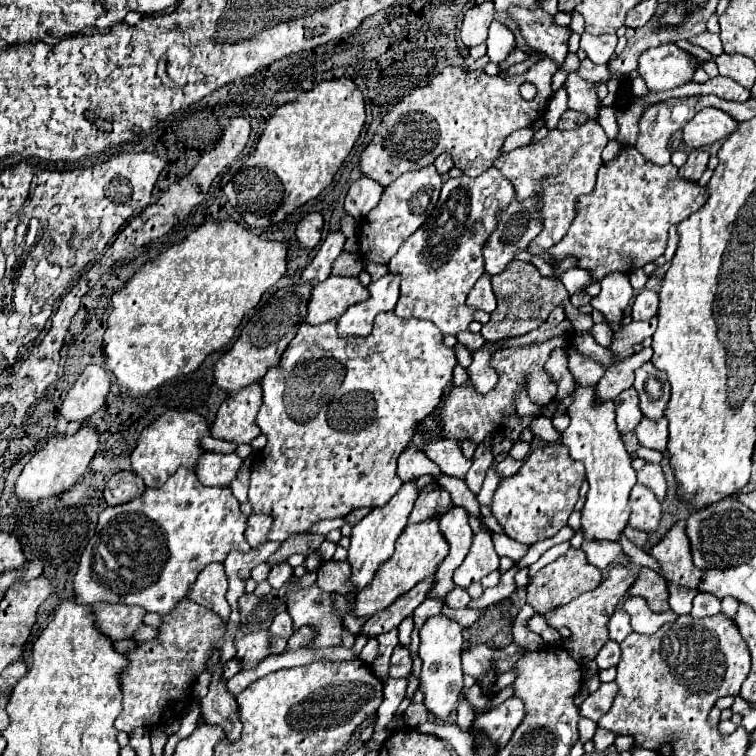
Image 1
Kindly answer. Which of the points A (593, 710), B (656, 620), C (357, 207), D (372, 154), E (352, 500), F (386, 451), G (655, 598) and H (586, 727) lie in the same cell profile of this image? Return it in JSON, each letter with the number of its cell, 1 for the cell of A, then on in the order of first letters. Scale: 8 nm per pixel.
{"A":1,"B":2,"C":3,"D":4,"E":5,"F":5,"G":6,"H":7}

